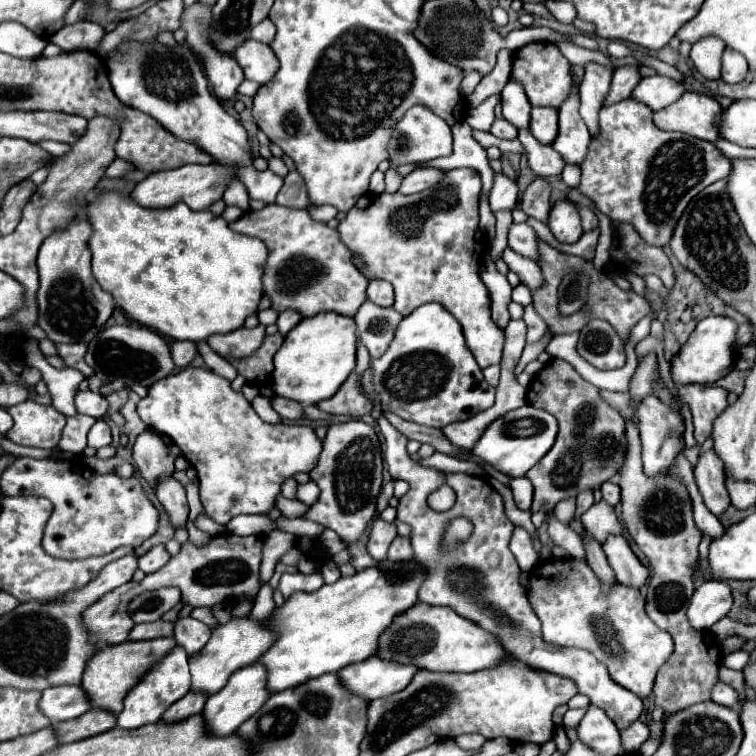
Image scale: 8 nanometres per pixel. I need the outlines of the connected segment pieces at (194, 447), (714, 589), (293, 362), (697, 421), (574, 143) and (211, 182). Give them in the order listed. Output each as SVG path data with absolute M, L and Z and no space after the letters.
M188 366L178 374L152 384L148 396L138 402L138 414L148 428L170 436L182 456L198 472L204 512L218 524L226 524L238 514L266 514L274 510L284 480L298 472L312 472L322 452L322 440L316 436L312 426L262 422L242 392L232 390L226 378L204 368Z
M704 582L692 596L690 608L688 608L688 620L696 628L710 630L712 624L716 624L720 618L728 614L732 606L732 594L730 586L726 582Z
M328 312L324 316L304 318L288 332L284 344L274 356L272 390L282 398L304 406L332 398L356 366L356 324L352 318Z
M688 384L688 386L676 386L676 388L680 392L680 398L692 410L694 438L698 444L704 444L704 440L712 432L714 420L728 406L728 402L726 402L728 392L724 388L710 386L710 384Z
M572 66L572 74L576 78L576 88L572 92L572 96L566 100L566 104L560 108L560 130L558 130L558 136L556 140L552 142L552 148L562 154L564 162L566 164L574 164L574 166L580 166L584 160L586 160L586 154L588 154L588 146L590 146L590 134L588 134L588 128L584 124L584 120L580 118L578 114L578 106L580 106L580 100L578 100L578 84L582 80L582 74L584 74L584 68L580 66Z
M186 164L176 170L166 170L166 172L156 172L144 178L142 182L136 184L132 190L130 198L142 206L142 208L152 208L152 210L162 210L162 208L172 208L180 200L186 200L186 204L192 210L206 210L212 202L220 200L226 188L226 182L234 178L234 172L230 168L224 168L222 164Z

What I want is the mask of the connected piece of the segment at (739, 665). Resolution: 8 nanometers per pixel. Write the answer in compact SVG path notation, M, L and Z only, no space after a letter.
M738 650L738 652L732 652L732 654L728 654L726 658L724 658L724 666L726 668L730 668L730 670L744 670L744 666L748 664L748 652L742 652L742 650Z

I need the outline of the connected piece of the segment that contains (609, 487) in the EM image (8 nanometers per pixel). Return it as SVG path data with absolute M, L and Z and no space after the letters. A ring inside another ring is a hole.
M604 482L604 484L602 484L602 498L604 498L608 504L616 506L616 504L620 502L620 486L614 484L614 482Z

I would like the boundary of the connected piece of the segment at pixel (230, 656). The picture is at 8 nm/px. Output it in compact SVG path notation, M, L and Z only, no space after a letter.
M234 618L226 624L220 624L212 630L212 638L208 644L196 652L196 656L190 656L190 674L192 674L192 690L202 694L216 694L222 690L228 682L228 678L248 664L254 664L264 650L274 642L274 634L262 626L262 622L248 620L248 618Z

